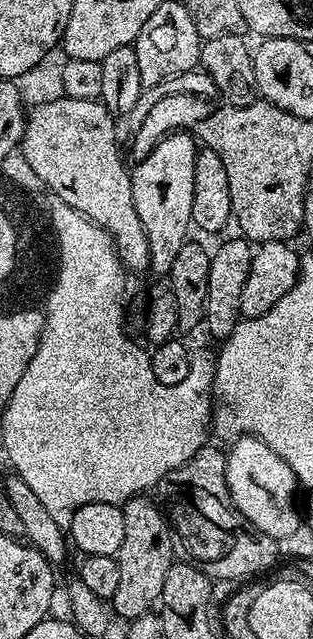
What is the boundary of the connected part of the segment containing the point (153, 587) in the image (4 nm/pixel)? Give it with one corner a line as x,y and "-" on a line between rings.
140,494
122,505
125,514
125,542
121,542
117,557
121,566
121,582
117,585
117,594
113,594
109,604
114,615
124,616
124,621
127,622
152,611
160,603
165,574
169,574
171,565
177,560
177,540
172,525
164,509
149,497
150,495

